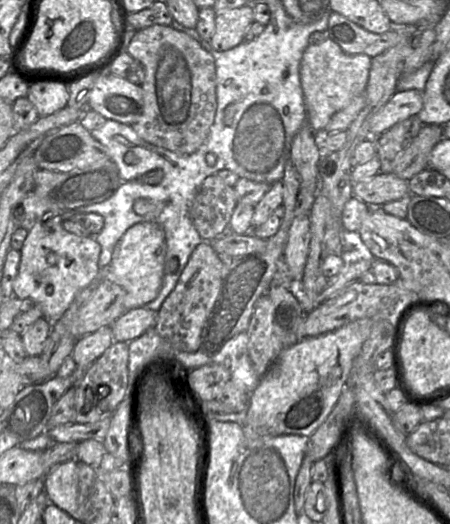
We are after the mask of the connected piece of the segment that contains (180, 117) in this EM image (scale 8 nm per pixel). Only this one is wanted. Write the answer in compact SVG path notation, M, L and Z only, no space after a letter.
M158 24L138 30L126 51L145 69L145 79L141 84L144 98L143 111L132 128L141 139L157 147L181 155L196 152L209 135L217 109L216 67L212 54L188 34L176 30L171 25Z

